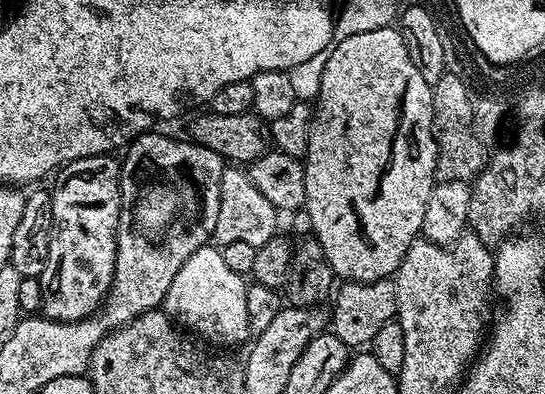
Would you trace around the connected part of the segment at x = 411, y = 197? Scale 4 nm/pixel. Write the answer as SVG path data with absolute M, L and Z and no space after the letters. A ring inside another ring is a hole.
M392 26L381 30L368 30L365 34L353 34L353 38L339 40L327 52L327 61L321 74L319 95L313 108L309 146L305 157L305 213L311 219L314 239L319 241L321 250L325 250L325 258L334 270L336 277L343 282L368 284L374 280L385 280L394 277L395 271L401 266L409 246L420 239L425 222L425 206L429 206L429 194L437 183L436 168L438 166L439 141L434 124L433 88L421 78L421 70L409 58L407 43L403 41L403 33L398 27Z

